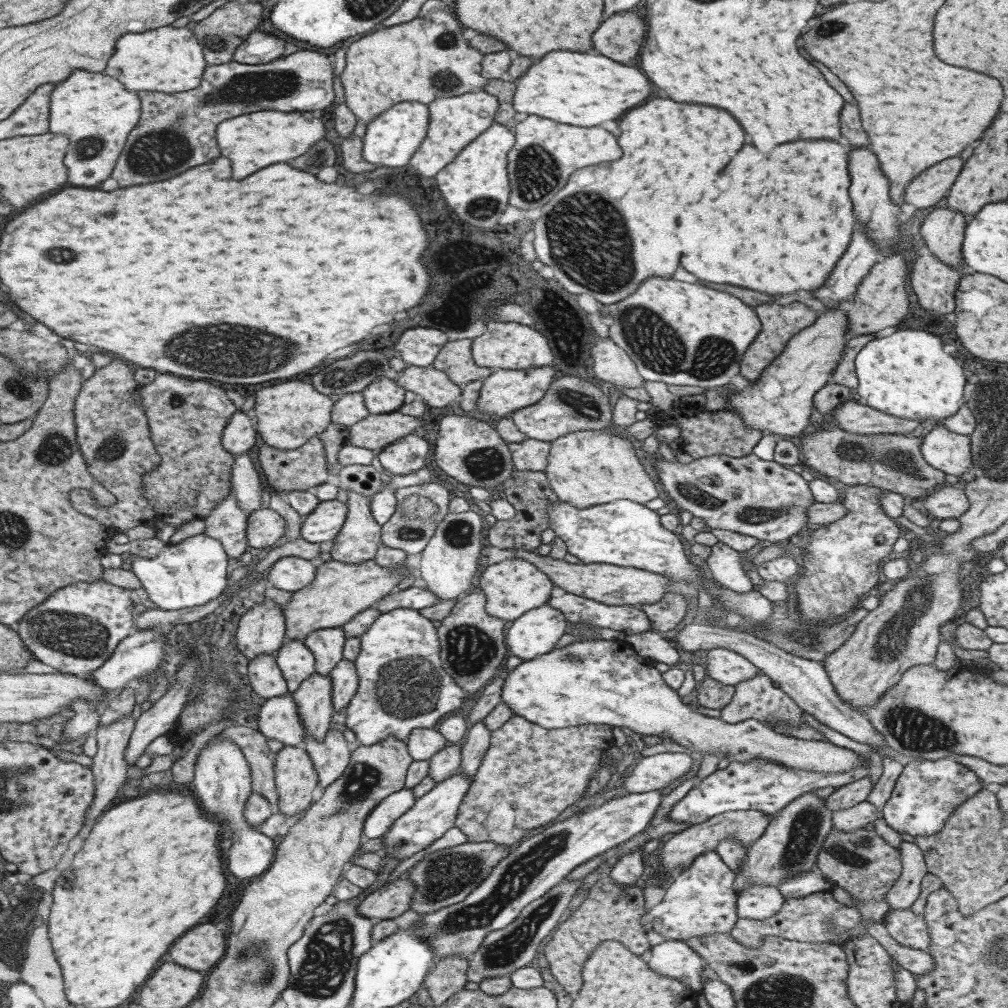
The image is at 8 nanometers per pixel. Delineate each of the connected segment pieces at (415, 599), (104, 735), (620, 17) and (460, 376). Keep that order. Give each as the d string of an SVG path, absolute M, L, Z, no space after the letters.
M408 587L403 590L393 590L381 597L373 606L377 608L378 614L393 611L394 608L411 608L419 611L438 602L437 596L431 594L427 588Z
M131 713L121 715L119 719L113 723L107 723L96 727L92 735L96 738L96 754L92 757L92 764L89 767L93 775L93 783L95 783L95 796L85 812L85 820L95 819L100 816L113 800L114 795L119 790L121 784L126 779L126 772L128 765L124 762L124 749L129 743L131 731L134 729L135 720Z
M634 9L623 11L623 14L617 12L617 14L609 16L608 19L602 20L597 30L593 32L593 50L599 50L603 56L609 56L615 62L627 64L629 60L633 60L637 56L637 52L643 44L646 25L644 24L645 20Z
M450 338L437 352L432 367L444 372L453 384L460 386L473 380L487 378L493 370L477 366L473 362L471 343L471 339Z

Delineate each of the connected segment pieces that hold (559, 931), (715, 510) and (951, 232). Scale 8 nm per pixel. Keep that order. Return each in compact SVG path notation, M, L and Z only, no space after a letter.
M611 878L597 880L590 888L587 898L569 918L556 926L551 940L543 947L543 956L548 962L550 974L563 987L564 992L569 994L581 988L581 966L593 948L603 940L621 942L635 956L645 957L650 948L642 924L645 914L643 890L635 885L621 890L621 886L617 886Z
M751 452L740 457L709 455L686 464L671 462L661 456L645 457L645 462L651 463L657 482L667 492L667 496L675 501L677 508L690 512L693 517L701 518L711 529L730 530L765 543L779 544L801 537L803 531L810 527L807 524L807 508L815 503L815 499L809 492L807 481L774 460L761 460Z
M935 208L916 224L924 240L924 250L950 268L969 272L961 256L961 241L967 217L949 208Z

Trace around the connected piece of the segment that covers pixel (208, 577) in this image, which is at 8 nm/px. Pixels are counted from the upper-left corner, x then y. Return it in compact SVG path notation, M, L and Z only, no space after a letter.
M204 532L165 546L157 556L150 559L131 555L130 570L145 590L149 602L153 602L157 609L177 611L179 608L201 607L221 595L226 586L228 556L221 544L213 537L205 536Z

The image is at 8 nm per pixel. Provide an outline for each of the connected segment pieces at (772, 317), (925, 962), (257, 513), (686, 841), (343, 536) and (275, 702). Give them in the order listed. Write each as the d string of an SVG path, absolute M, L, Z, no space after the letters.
M798 301L791 302L786 306L763 303L756 305L754 311L759 319L761 329L755 335L755 340L745 349L739 364L739 372L737 372L737 374L746 378L749 382L755 382L755 379L761 376L763 368L769 365L769 362L773 361L781 353L785 343L802 328L807 328L810 324L813 324L817 316L804 303Z
M882 923L867 925L866 933L871 935L885 949L887 955L903 969L917 975L923 975L933 970L933 961L928 952L911 950L901 946L887 934Z
M270 508L255 509L246 518L246 542L251 548L265 548L283 535L285 520Z
M736 810L709 817L699 824L689 825L679 833L675 833L667 841L665 840L665 843L661 846L661 851L657 852L657 858L655 858L657 874L660 872L663 876L667 876L671 870L677 870L677 866L686 869L699 853L715 851L719 841L725 839L725 837L731 837L741 845L751 844L763 834L765 827L769 825L773 816L774 814L763 814L763 812L757 811Z
M347 492L346 515L331 544L331 560L359 564L374 558L380 544L380 528L370 513L367 496Z
M290 694L264 700L256 715L258 731L266 739L289 747L296 747L304 739L305 728Z

